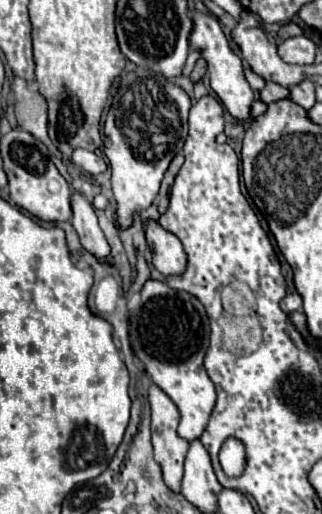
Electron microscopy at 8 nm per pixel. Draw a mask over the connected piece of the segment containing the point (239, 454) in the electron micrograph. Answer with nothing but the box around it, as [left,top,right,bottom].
[219,440,245,476]

